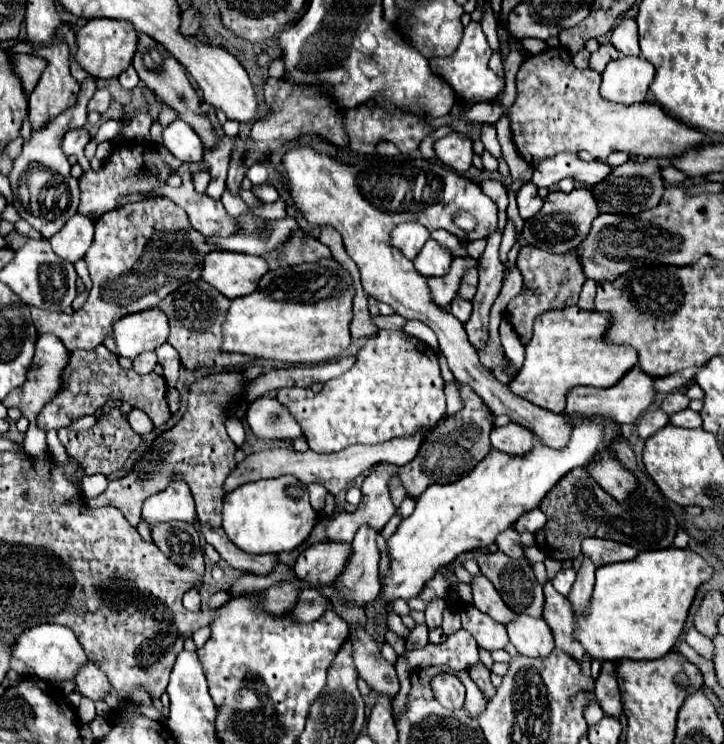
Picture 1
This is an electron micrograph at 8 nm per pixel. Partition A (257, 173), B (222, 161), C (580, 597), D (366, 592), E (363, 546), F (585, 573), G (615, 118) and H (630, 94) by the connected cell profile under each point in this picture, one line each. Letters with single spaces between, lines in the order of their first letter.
A
B
C F
D E
G
H

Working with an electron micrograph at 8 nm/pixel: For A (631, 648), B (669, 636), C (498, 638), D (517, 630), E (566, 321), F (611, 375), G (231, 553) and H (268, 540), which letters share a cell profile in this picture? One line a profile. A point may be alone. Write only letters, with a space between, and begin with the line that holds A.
A B
C
D
E F
G
H

